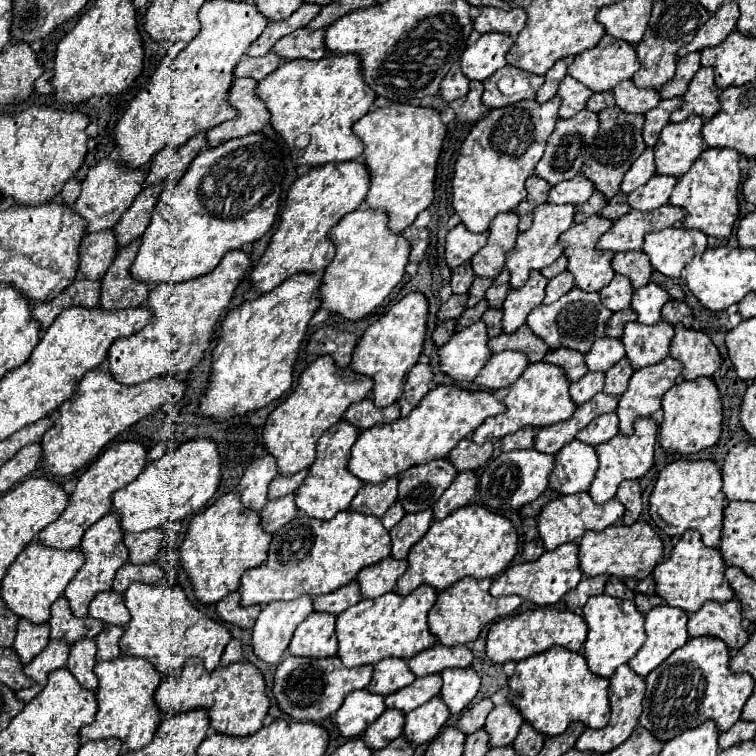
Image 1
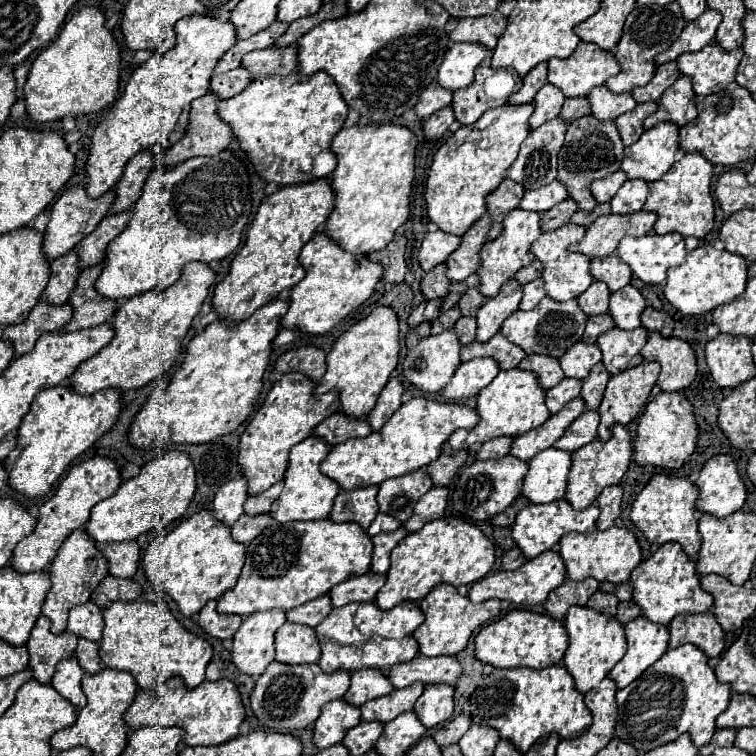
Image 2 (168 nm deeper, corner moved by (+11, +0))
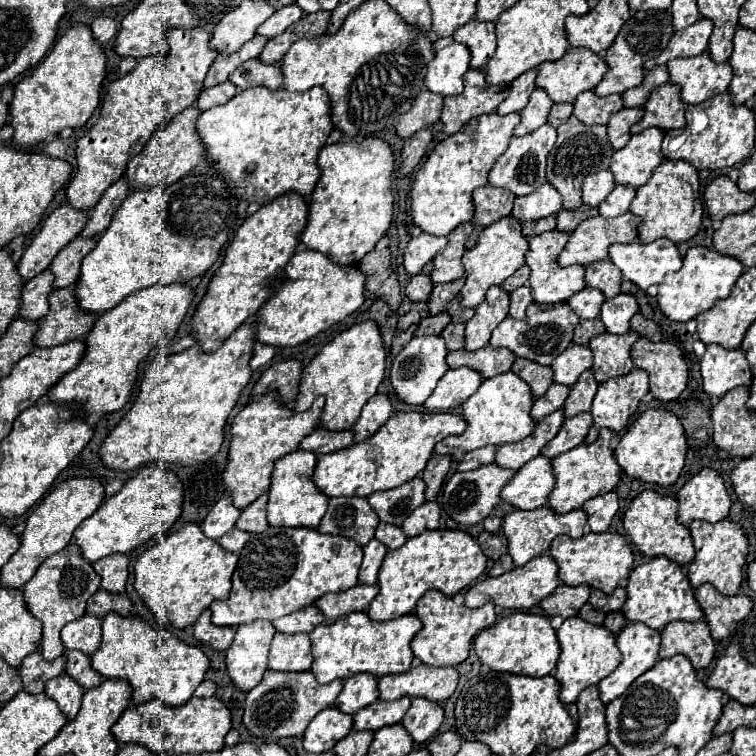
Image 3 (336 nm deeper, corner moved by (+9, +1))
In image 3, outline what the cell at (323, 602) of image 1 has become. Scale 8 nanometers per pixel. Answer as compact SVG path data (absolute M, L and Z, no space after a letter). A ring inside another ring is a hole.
M307 606L303 610L297 610L295 614L287 614L283 618L277 618L273 622L273 626L277 632L283 632L283 634L297 634L297 632L309 634L323 620L325 620L323 614L315 606Z

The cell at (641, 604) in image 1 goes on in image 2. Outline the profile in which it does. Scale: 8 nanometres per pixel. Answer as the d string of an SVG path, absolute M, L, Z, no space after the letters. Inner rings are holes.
M629 601L629 603L619 603L617 619L619 619L621 623L629 623L633 617L639 617L639 615L641 615L641 611L635 607L633 601Z

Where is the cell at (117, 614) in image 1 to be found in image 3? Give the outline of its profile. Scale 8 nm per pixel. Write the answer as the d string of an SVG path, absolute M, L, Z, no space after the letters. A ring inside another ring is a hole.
M85 614L83 618L69 622L61 630L61 642L67 650L79 650L91 656L101 642L101 620Z

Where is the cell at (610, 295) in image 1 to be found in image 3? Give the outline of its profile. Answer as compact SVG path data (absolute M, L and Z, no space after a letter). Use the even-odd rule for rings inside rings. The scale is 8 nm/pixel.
M583 288L581 292L573 294L567 304L571 304L571 310L581 318L581 320L591 320L599 316L601 304L603 304L603 294L593 288Z

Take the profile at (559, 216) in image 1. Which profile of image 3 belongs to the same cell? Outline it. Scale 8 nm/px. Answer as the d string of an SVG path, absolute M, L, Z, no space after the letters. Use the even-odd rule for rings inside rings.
M507 216L483 230L479 234L477 244L471 250L465 250L461 262L467 272L465 286L461 288L461 306L465 308L477 308L479 302L485 300L485 292L491 286L499 286L505 278L509 278L515 270L519 270L525 264L525 252L527 252L527 238L521 236L521 224Z

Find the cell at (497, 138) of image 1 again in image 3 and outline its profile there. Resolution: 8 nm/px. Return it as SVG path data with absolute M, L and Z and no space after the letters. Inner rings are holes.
M495 112L473 118L457 134L441 140L427 156L411 186L411 218L425 234L447 236L459 224L473 218L471 192L487 184L487 174L495 160L507 150L513 128L519 124L517 112L499 116Z

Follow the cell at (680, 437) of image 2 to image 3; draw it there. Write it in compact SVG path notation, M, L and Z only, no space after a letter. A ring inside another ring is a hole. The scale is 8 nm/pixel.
M649 408L627 428L613 454L617 464L629 478L659 486L671 486L679 478L685 464L685 450L687 444L679 418L667 410Z

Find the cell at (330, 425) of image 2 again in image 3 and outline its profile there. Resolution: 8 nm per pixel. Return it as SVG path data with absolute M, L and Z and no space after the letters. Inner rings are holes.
M315 428L307 438L303 438L299 448L321 456L321 454L331 454L331 452L349 448L351 444L353 444L353 432L351 430L347 430L347 432L329 432L325 428Z

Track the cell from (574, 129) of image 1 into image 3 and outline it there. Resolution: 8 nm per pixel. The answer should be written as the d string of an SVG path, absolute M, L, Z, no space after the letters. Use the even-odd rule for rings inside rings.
M549 124L537 128L535 132L525 134L521 138L511 138L505 154L499 156L495 166L489 170L489 186L507 188L517 196L531 194L533 190L537 190L541 184L545 184L545 160L547 160L547 154L553 148L555 140L557 140L557 132Z

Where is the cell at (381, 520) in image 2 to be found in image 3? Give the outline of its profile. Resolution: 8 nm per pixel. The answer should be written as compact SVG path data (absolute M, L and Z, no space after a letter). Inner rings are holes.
M379 522L377 532L375 532L375 538L377 538L379 542L383 542L389 550L395 550L395 548L403 546L405 540L407 540L407 536L403 534L401 528L389 526L389 524L383 524L383 522Z

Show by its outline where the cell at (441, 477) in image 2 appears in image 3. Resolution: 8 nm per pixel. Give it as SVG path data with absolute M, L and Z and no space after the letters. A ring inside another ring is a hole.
M433 454L423 470L423 482L425 482L425 498L435 500L437 492L443 486L443 480L451 468L451 456Z

